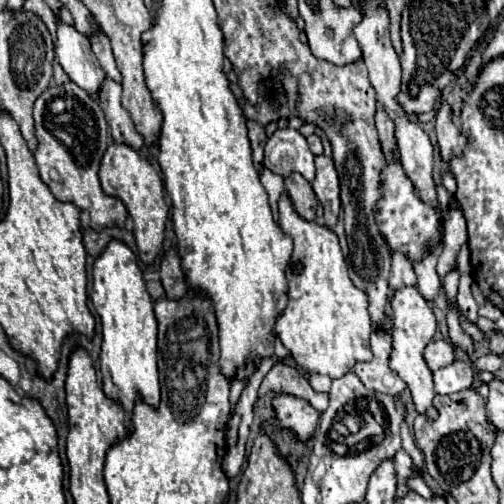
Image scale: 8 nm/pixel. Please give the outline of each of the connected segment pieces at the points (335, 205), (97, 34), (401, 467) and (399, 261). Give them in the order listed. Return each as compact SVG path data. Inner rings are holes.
M316 156L316 178L312 182L312 188L320 204L324 206L326 226L332 228L340 212L340 182L338 182L338 174L332 158Z
M96 26L94 32L92 32L92 36L88 36L88 38L90 38L92 50L94 50L94 54L98 56L100 66L102 66L102 70L106 72L106 76L110 76L114 82L122 82L122 76L120 76L120 70L116 68L116 60L114 60L114 54L112 54L108 36Z
M400 448L400 450L396 452L396 456L394 456L394 466L398 468L398 482L400 482L396 494L398 494L398 496L404 496L404 494L408 492L406 480L412 478L412 476L416 476L414 470L412 470L412 458L408 456L408 452L406 452L404 448Z
M394 252L392 254L392 272L390 272L390 290L402 288L402 284L416 286L416 276L414 276L410 258L402 252Z

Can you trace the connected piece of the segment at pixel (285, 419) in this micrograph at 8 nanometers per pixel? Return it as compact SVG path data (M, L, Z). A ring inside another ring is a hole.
M276 392L272 398L272 410L280 428L290 430L298 442L308 442L316 434L320 412L314 410L308 400L286 392Z

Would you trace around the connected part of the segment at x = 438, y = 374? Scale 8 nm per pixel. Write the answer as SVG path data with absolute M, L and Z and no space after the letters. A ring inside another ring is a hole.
M456 360L454 364L440 368L434 372L434 390L436 394L452 394L470 388L470 376L472 376L472 366L466 362Z

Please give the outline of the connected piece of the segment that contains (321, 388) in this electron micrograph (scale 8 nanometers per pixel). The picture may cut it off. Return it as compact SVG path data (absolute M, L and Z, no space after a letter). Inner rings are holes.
M310 374L310 386L316 390L316 392L328 392L330 390L330 384L332 384L332 378L326 376L326 374Z

